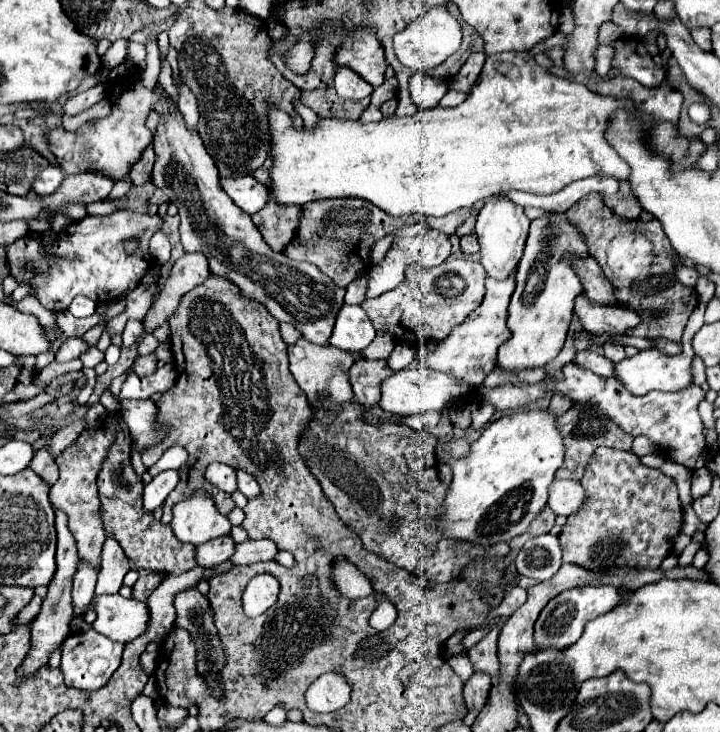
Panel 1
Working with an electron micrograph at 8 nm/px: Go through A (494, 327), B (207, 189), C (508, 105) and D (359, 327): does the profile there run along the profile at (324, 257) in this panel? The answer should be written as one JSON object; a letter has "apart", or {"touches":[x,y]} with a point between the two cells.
{"A":"apart","B":{"touches":[316,266]},"C":{"touches":[360,198]},"D":"apart"}

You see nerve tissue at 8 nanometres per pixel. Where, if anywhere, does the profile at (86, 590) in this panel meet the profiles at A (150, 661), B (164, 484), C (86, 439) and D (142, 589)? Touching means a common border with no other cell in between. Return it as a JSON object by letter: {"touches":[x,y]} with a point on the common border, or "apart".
{"A":"apart","B":"apart","C":{"touches":[89,562]},"D":"apart"}

